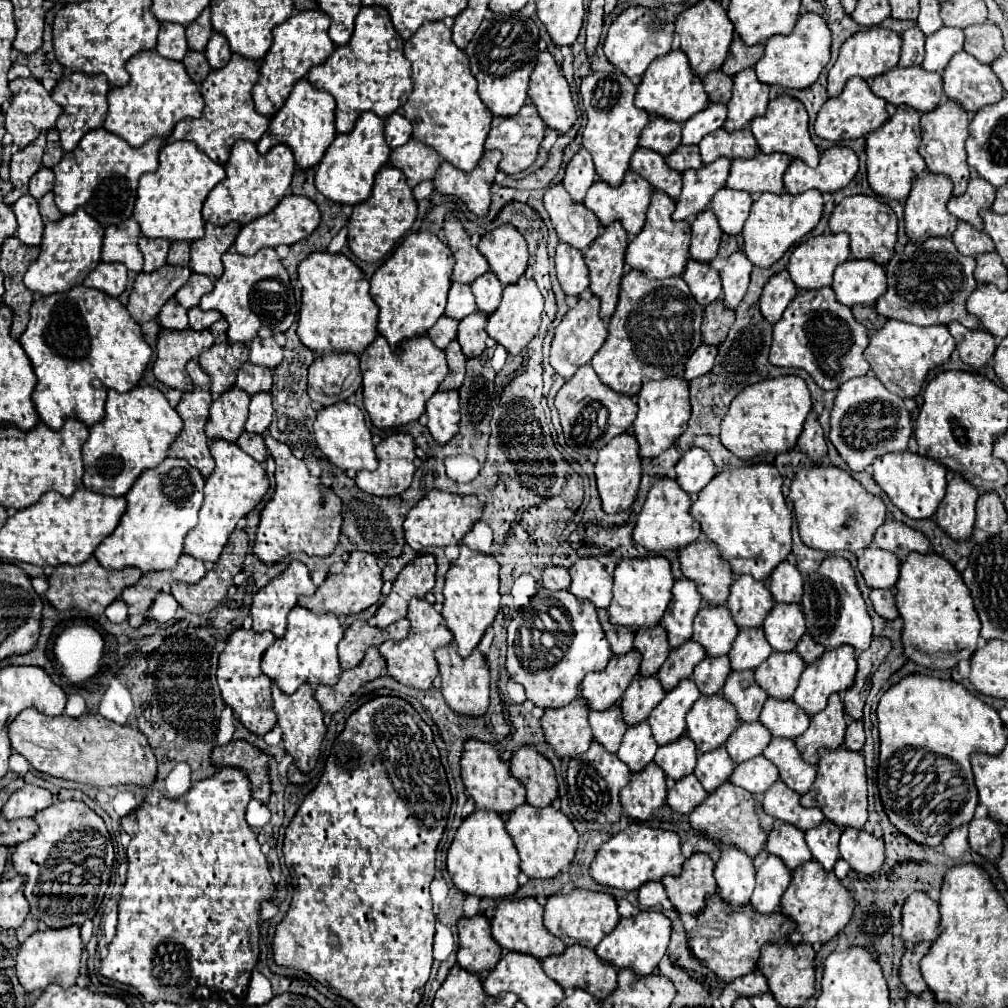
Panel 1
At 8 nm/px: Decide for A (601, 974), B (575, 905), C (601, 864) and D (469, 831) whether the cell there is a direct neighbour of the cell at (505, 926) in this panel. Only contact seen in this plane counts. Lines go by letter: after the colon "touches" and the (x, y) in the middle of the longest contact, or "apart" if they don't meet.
A: touches (555, 954)
B: touches (550, 930)
C: apart
D: touches (505, 897)

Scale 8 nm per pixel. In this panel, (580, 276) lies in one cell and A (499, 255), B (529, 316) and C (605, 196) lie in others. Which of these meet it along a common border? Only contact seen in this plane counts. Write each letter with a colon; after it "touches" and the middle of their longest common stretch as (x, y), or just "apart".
A: apart
B: apart
C: apart

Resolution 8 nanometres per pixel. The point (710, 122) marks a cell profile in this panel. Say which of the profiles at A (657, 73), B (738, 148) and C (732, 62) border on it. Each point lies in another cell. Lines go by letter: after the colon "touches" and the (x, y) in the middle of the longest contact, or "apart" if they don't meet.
A: touches (696, 113)
B: touches (708, 133)
C: apart

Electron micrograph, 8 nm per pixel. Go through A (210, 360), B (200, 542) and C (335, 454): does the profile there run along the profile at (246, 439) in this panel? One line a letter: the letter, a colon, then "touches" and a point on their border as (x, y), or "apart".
A: apart
B: touches (248, 454)
C: apart

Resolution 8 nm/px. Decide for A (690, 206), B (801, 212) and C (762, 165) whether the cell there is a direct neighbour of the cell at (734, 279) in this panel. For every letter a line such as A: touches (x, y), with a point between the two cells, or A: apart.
A: apart
B: touches (747, 256)
C: apart

